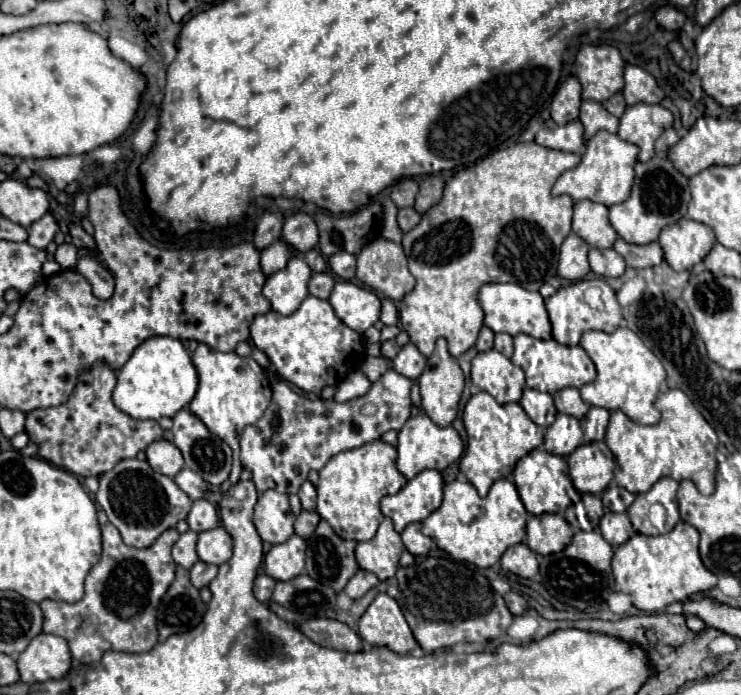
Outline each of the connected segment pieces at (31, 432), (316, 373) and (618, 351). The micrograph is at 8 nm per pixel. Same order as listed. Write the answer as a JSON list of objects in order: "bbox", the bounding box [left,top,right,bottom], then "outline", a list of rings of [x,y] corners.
[{"bbox":[26,366,162,478],"outline":[[[94,366],[94,372],[82,374],[68,404],[26,414],[26,432],[40,450],[38,456],[82,478],[100,476],[114,468],[122,458],[134,458],[148,444],[162,438],[162,428],[156,420],[136,420],[112,404],[112,390],[116,384],[114,370]]]},{"bbox":[250,296,366,392],"outline":[[[308,296],[290,316],[272,310],[256,316],[250,326],[250,336],[254,346],[270,358],[278,376],[304,392],[320,392],[324,386],[342,382],[366,356],[362,336],[336,318],[328,300],[314,296]]]},{"bbox":[580,328,666,424],"outline":[[[618,328],[612,334],[590,330],[582,334],[580,346],[588,352],[592,362],[596,364],[596,380],[584,384],[580,394],[584,402],[590,406],[606,408],[610,412],[622,410],[636,424],[656,424],[660,420],[660,412],[654,408],[654,400],[660,394],[660,384],[666,380],[666,372],[662,362],[644,346],[644,342],[628,328]]]}]

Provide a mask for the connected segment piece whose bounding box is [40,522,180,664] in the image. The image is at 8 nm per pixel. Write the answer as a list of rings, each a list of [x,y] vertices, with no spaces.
[[[110,522],[102,526],[102,556],[98,564],[92,566],[92,570],[86,576],[86,592],[84,598],[76,604],[66,604],[66,602],[54,602],[54,600],[44,600],[40,602],[42,612],[44,612],[44,632],[60,636],[68,642],[72,656],[82,662],[82,664],[96,664],[100,662],[102,654],[108,650],[118,650],[118,652],[148,652],[158,638],[156,632],[156,608],[160,604],[160,598],[166,594],[168,586],[174,580],[174,560],[170,556],[170,548],[176,542],[180,534],[176,528],[166,530],[152,546],[148,548],[134,548],[122,542],[120,532],[116,526]]]

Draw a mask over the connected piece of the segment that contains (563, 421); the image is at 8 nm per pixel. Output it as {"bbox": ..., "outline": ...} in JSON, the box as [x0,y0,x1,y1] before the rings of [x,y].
{"bbox":[544,414,582,456],"outline":[[[558,414],[556,422],[548,426],[544,446],[550,454],[568,456],[572,450],[576,450],[582,444],[582,430],[576,418]]]}

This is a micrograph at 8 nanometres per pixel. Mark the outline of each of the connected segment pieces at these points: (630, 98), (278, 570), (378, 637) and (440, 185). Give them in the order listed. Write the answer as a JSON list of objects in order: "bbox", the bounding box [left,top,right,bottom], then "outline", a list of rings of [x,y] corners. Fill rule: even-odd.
[{"bbox":[624,64,664,106],"outline":[[[628,64],[624,70],[624,100],[626,106],[634,106],[640,102],[646,104],[658,104],[664,98],[664,92],[658,88],[656,80],[642,70],[640,66],[632,66]]]},{"bbox":[264,534,306,580],"outline":[[[294,534],[288,542],[272,546],[264,558],[264,572],[274,580],[292,580],[304,572],[306,540]]]},{"bbox":[358,594,418,654],"outline":[[[378,594],[358,622],[360,638],[370,646],[388,646],[398,654],[408,654],[418,646],[404,614],[394,598]]]},{"bbox":[414,176,444,214],"outline":[[[426,176],[420,182],[420,192],[416,196],[416,204],[414,208],[424,214],[428,212],[436,202],[440,202],[442,198],[442,190],[444,190],[444,180],[440,176]]]}]

